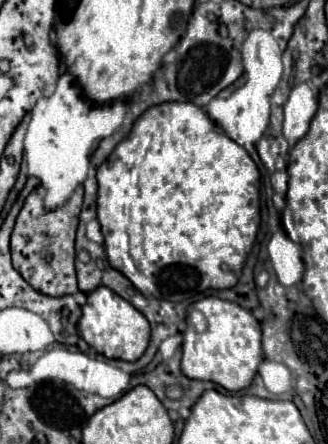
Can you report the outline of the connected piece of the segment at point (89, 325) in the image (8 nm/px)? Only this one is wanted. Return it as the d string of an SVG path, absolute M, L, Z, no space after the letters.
M99 287L87 295L83 315L79 319L81 337L107 359L137 361L149 345L149 321L123 297L107 287Z

